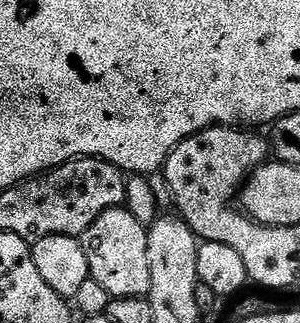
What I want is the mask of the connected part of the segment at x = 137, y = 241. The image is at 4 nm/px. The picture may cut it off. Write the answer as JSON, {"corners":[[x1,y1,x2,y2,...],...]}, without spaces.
{"corners":[[121,206,106,210,79,237,82,250,86,250,86,266,91,280,106,289,113,298,147,297,152,290,150,258,148,257,148,228]]}

